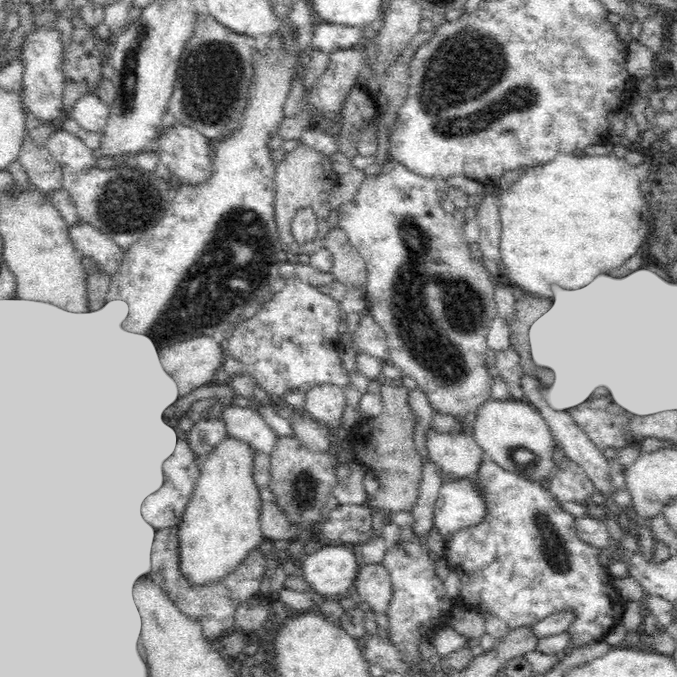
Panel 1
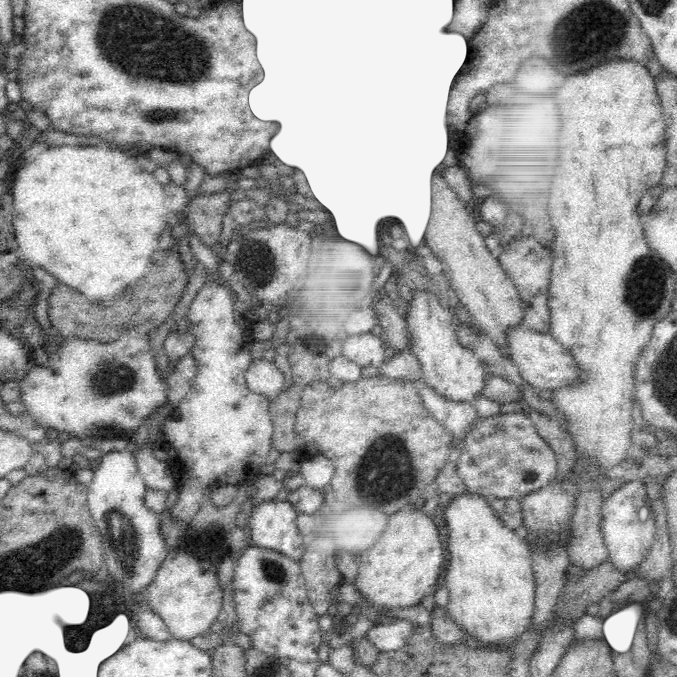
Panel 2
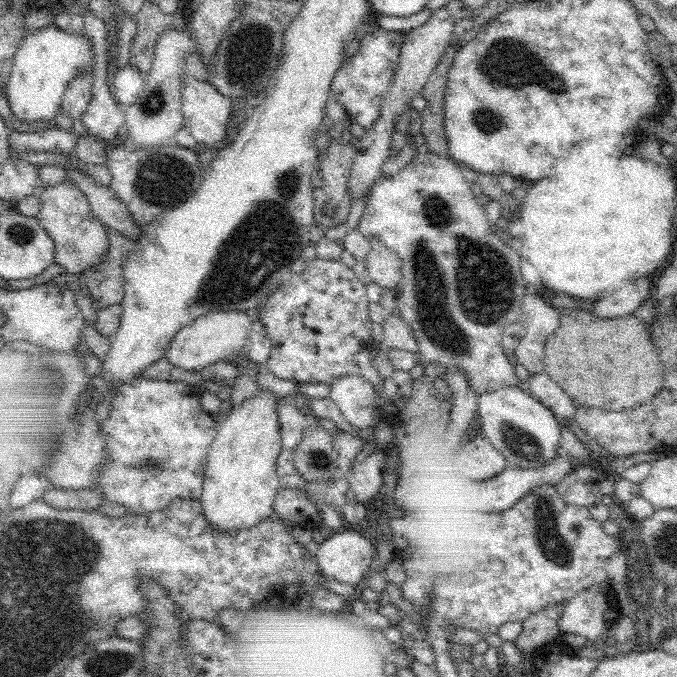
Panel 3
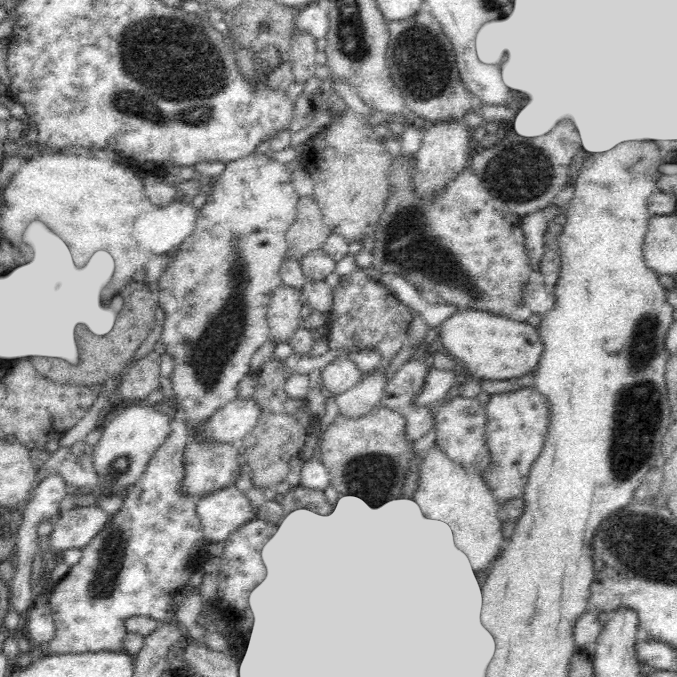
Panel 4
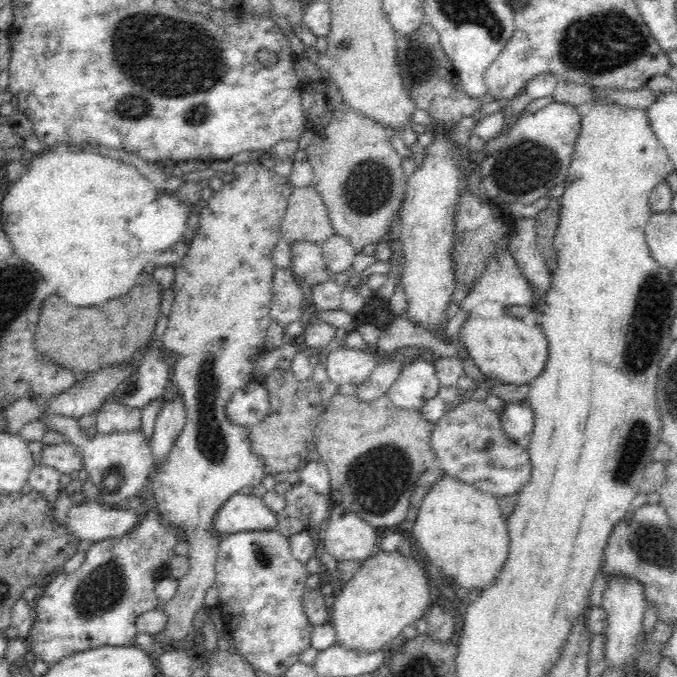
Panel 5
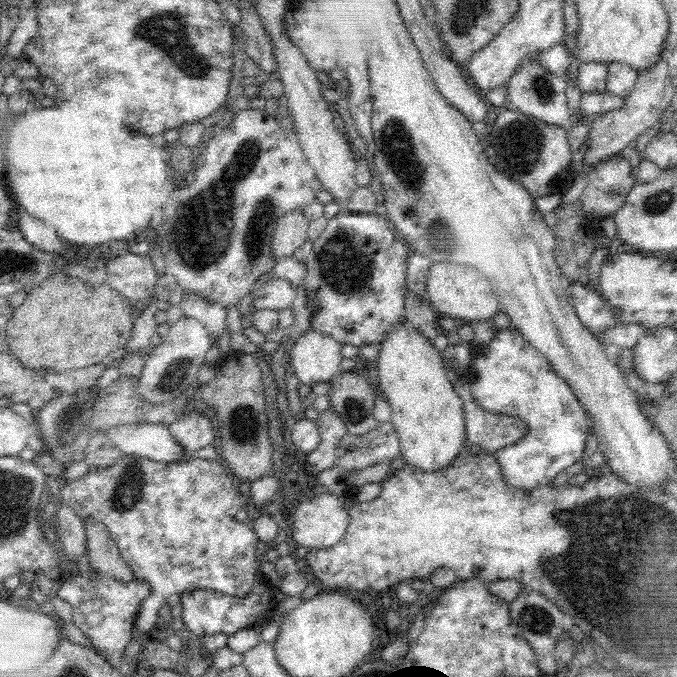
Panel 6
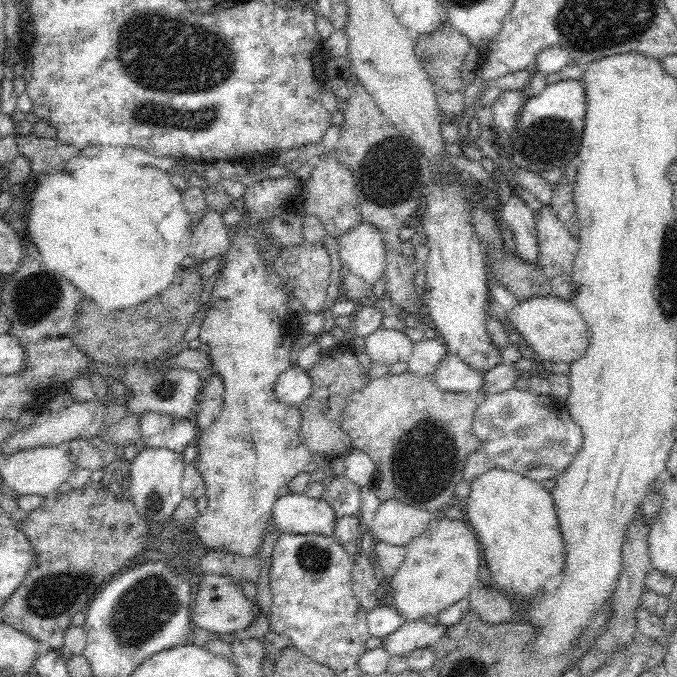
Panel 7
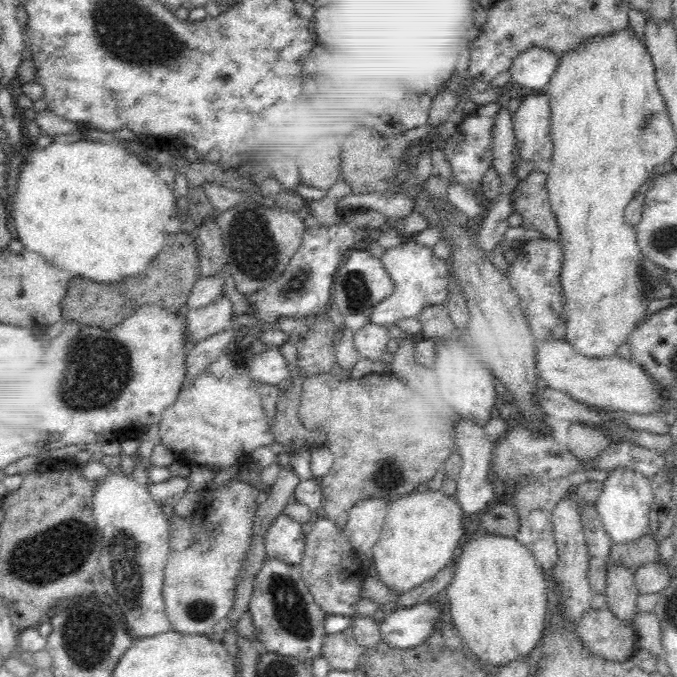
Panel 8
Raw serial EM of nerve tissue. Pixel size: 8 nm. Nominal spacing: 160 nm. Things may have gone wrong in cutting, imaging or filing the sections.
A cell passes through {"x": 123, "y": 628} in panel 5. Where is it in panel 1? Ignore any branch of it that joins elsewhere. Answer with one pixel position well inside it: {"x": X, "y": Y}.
{"x": 526, "y": 561}

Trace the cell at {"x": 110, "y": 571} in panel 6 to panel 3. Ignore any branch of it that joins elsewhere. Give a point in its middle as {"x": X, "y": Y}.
{"x": 542, "y": 627}

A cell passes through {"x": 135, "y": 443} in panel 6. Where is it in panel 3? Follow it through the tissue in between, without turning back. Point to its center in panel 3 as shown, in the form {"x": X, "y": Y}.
{"x": 494, "y": 496}

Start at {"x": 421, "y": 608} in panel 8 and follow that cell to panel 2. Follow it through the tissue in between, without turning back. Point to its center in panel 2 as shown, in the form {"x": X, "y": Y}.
{"x": 390, "y": 637}

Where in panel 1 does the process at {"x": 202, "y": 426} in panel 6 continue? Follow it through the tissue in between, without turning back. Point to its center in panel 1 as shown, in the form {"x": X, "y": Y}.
{"x": 455, "y": 454}

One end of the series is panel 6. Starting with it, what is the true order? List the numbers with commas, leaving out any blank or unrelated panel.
6, 3, 1, 4, 5, 7, 2, 8

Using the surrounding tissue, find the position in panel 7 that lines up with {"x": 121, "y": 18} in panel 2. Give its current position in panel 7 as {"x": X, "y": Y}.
{"x": 131, "y": 23}

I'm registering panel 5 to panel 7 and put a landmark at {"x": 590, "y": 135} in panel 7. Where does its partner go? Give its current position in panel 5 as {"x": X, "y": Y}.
{"x": 571, "y": 160}

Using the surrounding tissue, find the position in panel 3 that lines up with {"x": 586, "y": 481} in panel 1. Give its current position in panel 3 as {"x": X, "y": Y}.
{"x": 600, "y": 480}

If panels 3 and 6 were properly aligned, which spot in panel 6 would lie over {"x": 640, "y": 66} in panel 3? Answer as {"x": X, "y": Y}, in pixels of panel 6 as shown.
{"x": 46, "y": 13}

